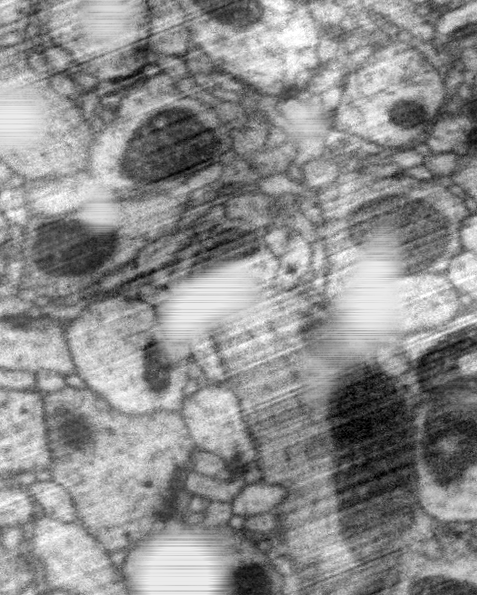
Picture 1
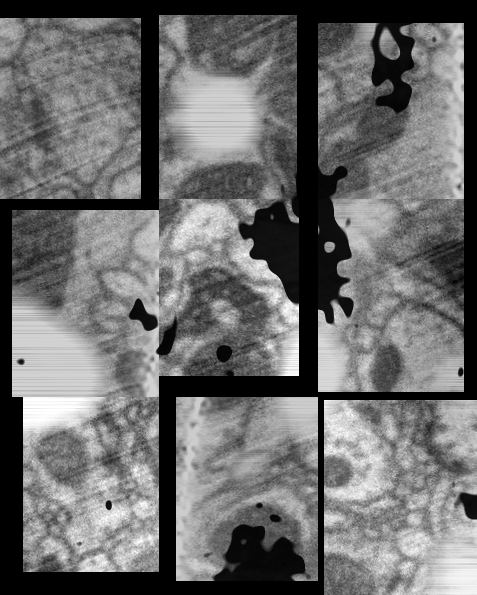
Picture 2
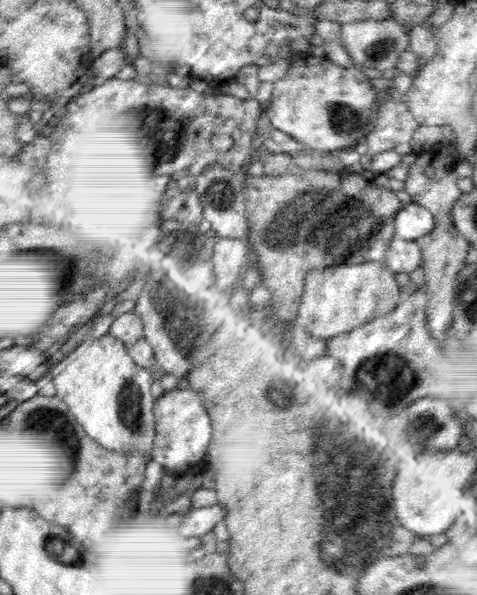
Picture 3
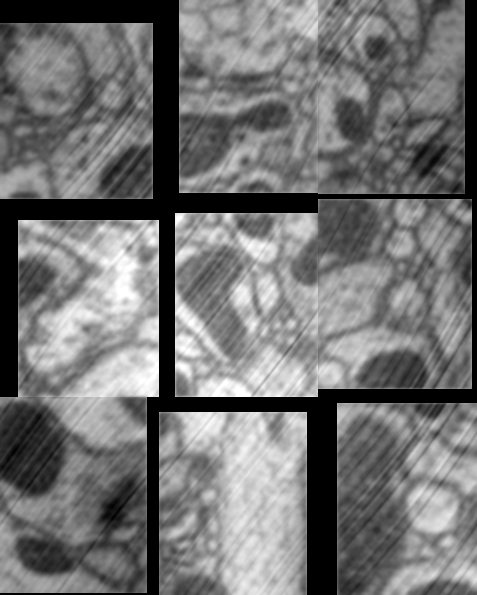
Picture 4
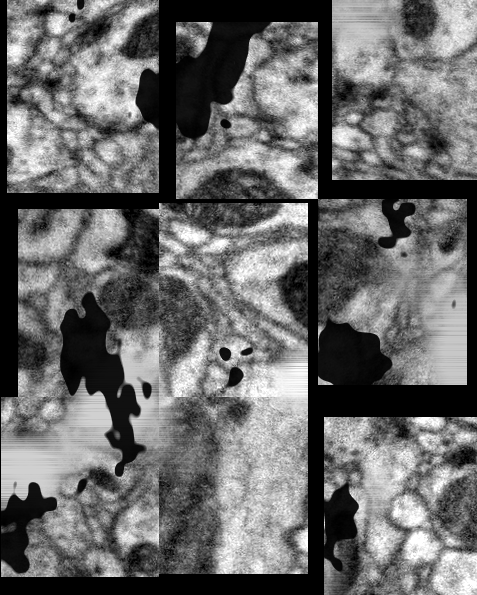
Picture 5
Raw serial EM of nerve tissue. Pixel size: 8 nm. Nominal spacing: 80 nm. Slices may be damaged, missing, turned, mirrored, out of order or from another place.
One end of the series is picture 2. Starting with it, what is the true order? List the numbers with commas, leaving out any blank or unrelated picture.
2, 1, 5, 3, 4

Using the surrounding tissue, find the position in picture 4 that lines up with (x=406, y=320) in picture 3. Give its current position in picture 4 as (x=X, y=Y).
(x=415, y=312)

